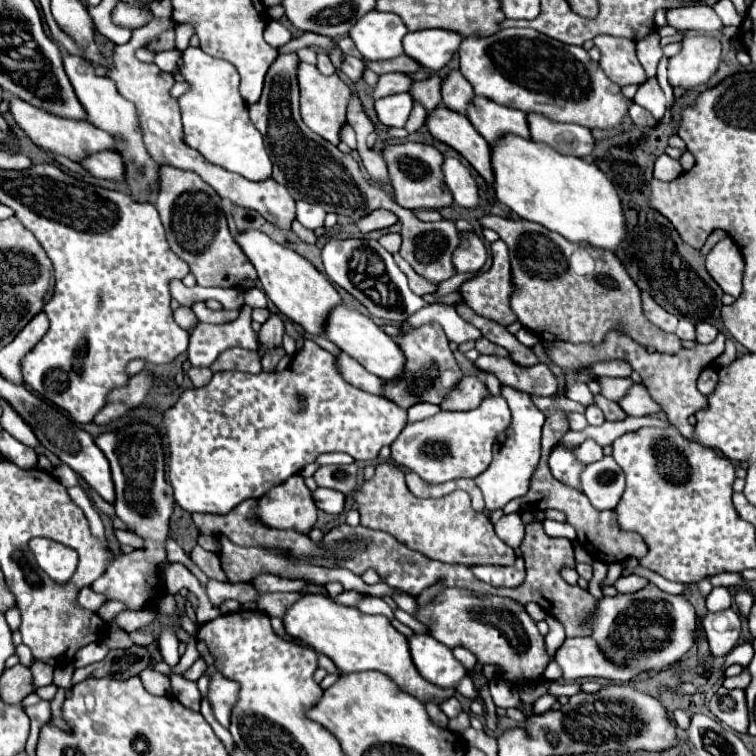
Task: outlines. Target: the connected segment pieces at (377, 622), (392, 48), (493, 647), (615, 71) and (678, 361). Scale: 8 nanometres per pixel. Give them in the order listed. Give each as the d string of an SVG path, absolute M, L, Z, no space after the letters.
M309 595L293 603L287 613L283 615L285 629L289 635L295 639L301 639L303 643L309 643L315 651L327 655L337 669L347 675L355 671L365 671L365 669L377 669L389 675L405 693L415 695L419 701L429 703L433 701L435 705L441 705L445 699L449 699L453 693L445 691L429 681L425 681L419 673L417 667L411 661L409 653L409 639L401 635L387 617L383 615L365 615L359 609L339 605L331 601L329 597L323 595Z
M375 9L363 15L349 31L349 37L355 41L363 59L369 61L387 61L403 55L401 39L405 35L407 27L401 23L401 17Z
M447 587L427 607L419 607L417 619L425 623L431 635L449 649L461 645L475 653L483 665L491 663L503 667L503 679L509 683L541 679L543 669L551 661L535 621L529 617L521 603L509 597L477 597L465 589Z
M597 35L593 41L601 49L601 67L615 83L631 85L645 81L645 71L635 57L635 43L621 37Z
M609 333L605 337L605 341L597 347L589 347L589 345L571 345L571 343L553 343L553 347L549 347L549 357L561 367L561 369L581 369L589 363L595 361L605 361L605 359L625 359L631 363L631 367L641 375L643 383L649 387L649 393L657 399L657 403L661 403L663 413L667 415L667 419L679 427L679 431L689 439L695 433L695 427L689 423L689 417L705 407L705 395L701 395L695 387L697 377L701 373L701 369L705 365L709 365L711 361L715 361L725 347L725 335L719 333L715 341L711 341L709 345L697 345L693 349L681 349L677 355L665 355L665 353L649 353L645 347L641 347L639 343L635 343L633 339L617 333Z

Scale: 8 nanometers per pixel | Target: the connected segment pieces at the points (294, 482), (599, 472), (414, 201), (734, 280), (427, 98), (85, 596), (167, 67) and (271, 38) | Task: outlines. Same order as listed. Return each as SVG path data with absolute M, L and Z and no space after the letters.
M291 475L259 499L257 515L269 527L309 533L317 521L317 505L303 477Z
M611 455L587 465L581 475L581 489L589 497L591 505L599 511L613 509L625 489L625 475Z
M397 143L383 147L383 159L389 169L389 179L397 195L397 203L405 209L439 209L453 203L453 195L441 175L443 155L425 143Z
M729 237L719 241L709 251L707 271L719 283L719 287L725 293L729 293L733 297L739 297L743 271L745 271L745 261L743 261L743 255L741 255L739 247Z
M431 75L425 81L415 81L413 87L411 87L411 95L427 111L433 111L441 103L441 77L439 75Z
M83 587L79 593L77 593L77 607L83 607L83 609L89 609L89 611L97 611L99 605L105 601L103 595L97 595L91 587Z
M171 49L171 51L161 51L157 53L155 57L155 65L161 69L161 71L167 71L167 73L173 73L179 65L179 59L181 59L181 51L179 49Z
M269 21L264 30L264 39L271 46L279 48L292 39L291 32L278 21Z

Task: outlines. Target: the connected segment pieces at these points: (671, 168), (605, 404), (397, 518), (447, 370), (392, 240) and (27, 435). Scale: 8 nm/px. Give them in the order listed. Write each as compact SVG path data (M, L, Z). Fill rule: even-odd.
M663 153L657 161L655 161L655 177L663 179L663 181L673 181L683 173L683 167L677 159L671 159L667 153Z
M593 395L593 401L595 401L595 405L605 413L605 419L617 421L617 419L623 419L623 417L625 417L625 411L623 411L617 403L605 399L603 395Z
M379 463L375 475L355 491L355 501L359 503L361 525L391 533L429 559L463 565L513 565L517 559L515 551L495 535L489 517L471 509L465 491L453 491L441 499L419 499L407 489L405 475L397 465Z
M427 323L417 329L405 325L405 335L401 339L397 339L397 343L401 345L401 349L407 355L407 367L405 367L407 371L405 371L405 375L401 375L401 379L387 381L385 397L397 401L397 405L405 407L405 409L409 409L417 401L441 403L443 397L447 397L453 391L453 387L459 383L459 379L463 377L451 349L449 349L449 341L447 341L447 335L443 333L441 325Z
M387 233L387 235L383 235L383 237L379 239L379 243L381 243L389 253L395 253L395 251L399 251L399 247L401 247L401 235L399 235L399 233Z
M13 409L13 415L3 415L3 429L9 431L17 441L29 445L29 447L37 447L39 441L33 435L31 427L21 419L21 415Z

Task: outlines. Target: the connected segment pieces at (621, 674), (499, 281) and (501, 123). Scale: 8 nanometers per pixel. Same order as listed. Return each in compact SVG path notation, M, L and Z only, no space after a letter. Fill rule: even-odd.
M589 637L565 639L557 649L553 661L561 667L563 679L567 681L581 677L605 677L615 683L625 683L637 675L637 671L621 671L619 667L613 667L613 663L601 655L599 647Z
M497 239L491 243L493 265L487 273L481 273L469 281L465 281L459 291L463 301L483 317L489 317L501 325L511 325L517 317L509 307L509 253L507 245Z
M473 97L467 117L473 123L473 127L485 137L489 145L497 143L501 137L513 133L523 139L531 139L529 135L529 125L527 125L527 115L523 111L511 109L511 107L501 107L493 103L491 99L481 99Z

